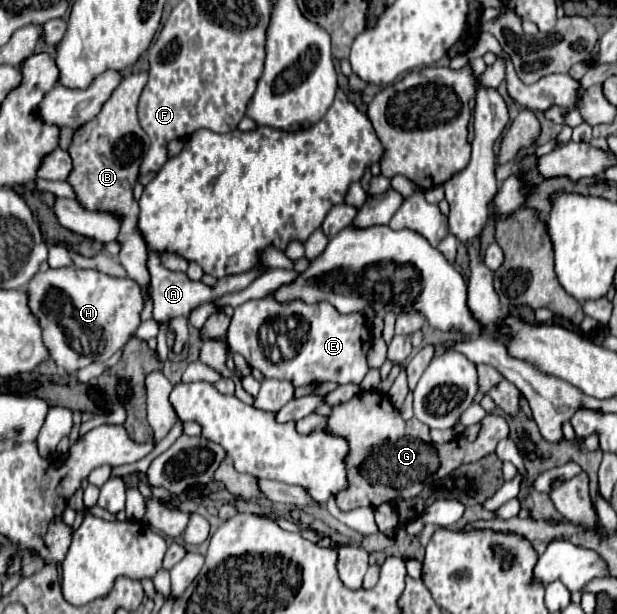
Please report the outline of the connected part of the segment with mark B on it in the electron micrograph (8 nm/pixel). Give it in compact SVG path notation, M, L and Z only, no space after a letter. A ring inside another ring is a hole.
M147 72L129 74L121 80L121 84L113 90L109 100L103 104L99 114L75 130L69 156L73 160L73 170L67 176L77 202L85 210L93 212L109 212L121 220L121 230L117 242L121 244L119 262L127 270L127 276L141 286L143 300L149 300L149 270L147 270L147 244L137 230L139 206L133 198L133 186L137 184L139 166L143 160L143 152L149 148L149 136L139 126L137 120L137 102L147 84Z

